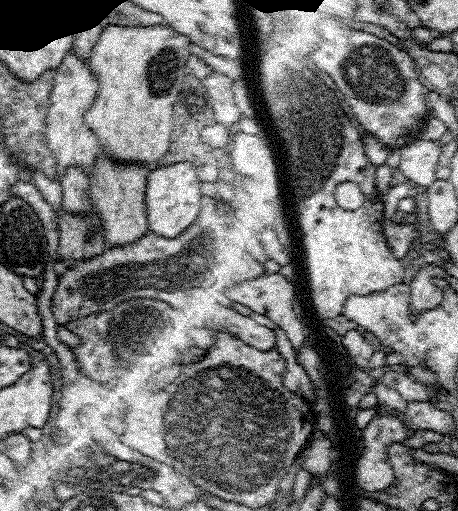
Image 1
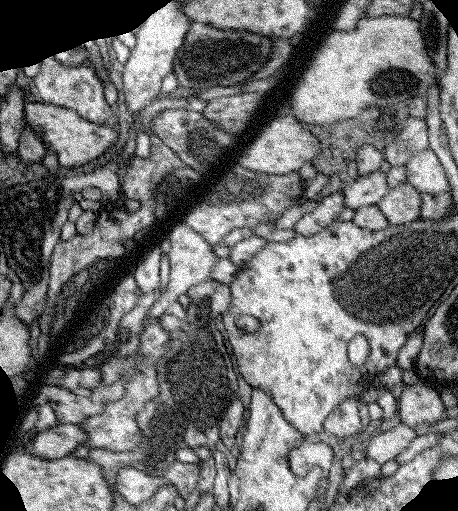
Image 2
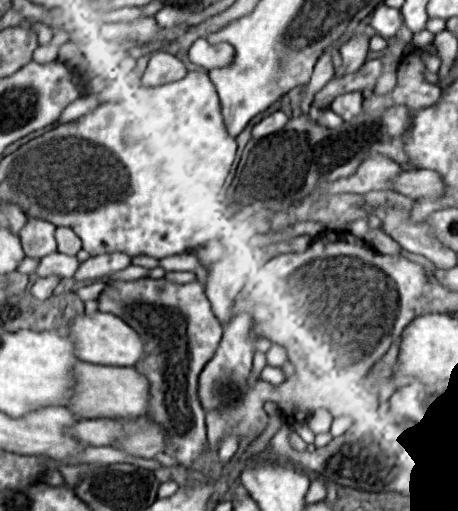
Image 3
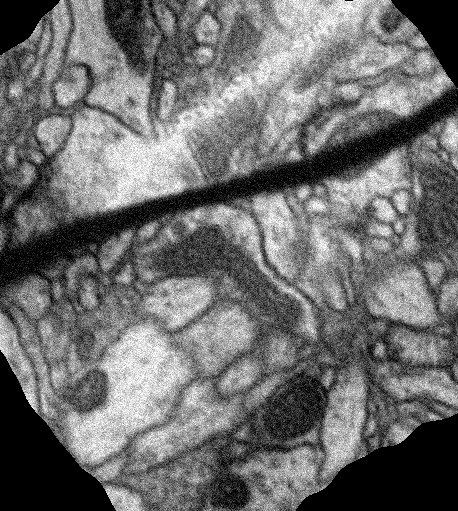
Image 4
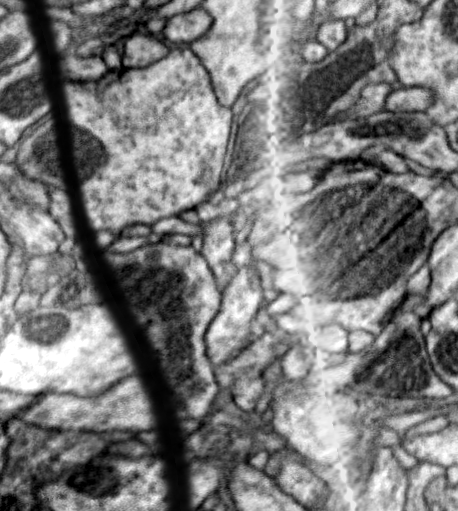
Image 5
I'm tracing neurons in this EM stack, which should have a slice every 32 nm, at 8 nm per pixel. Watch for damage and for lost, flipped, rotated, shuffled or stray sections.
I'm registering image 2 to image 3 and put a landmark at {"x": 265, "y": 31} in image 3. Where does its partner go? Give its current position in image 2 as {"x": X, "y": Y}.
{"x": 280, "y": 504}

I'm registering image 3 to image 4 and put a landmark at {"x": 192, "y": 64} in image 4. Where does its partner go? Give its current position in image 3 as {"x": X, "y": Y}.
{"x": 313, "y": 117}

